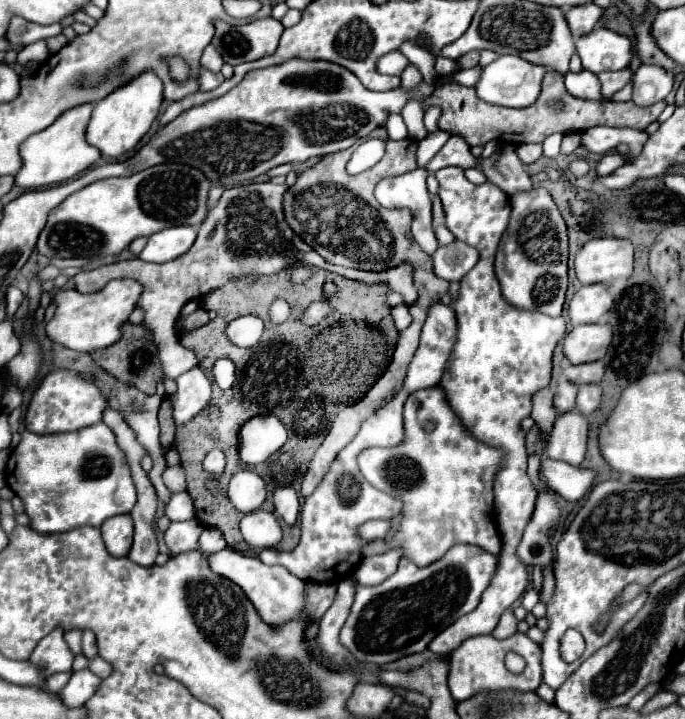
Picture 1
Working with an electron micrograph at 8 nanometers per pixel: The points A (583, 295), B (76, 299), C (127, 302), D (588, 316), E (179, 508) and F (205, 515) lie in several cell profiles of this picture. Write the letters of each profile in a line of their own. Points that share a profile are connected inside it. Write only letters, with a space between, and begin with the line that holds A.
A D
B C
E
F

